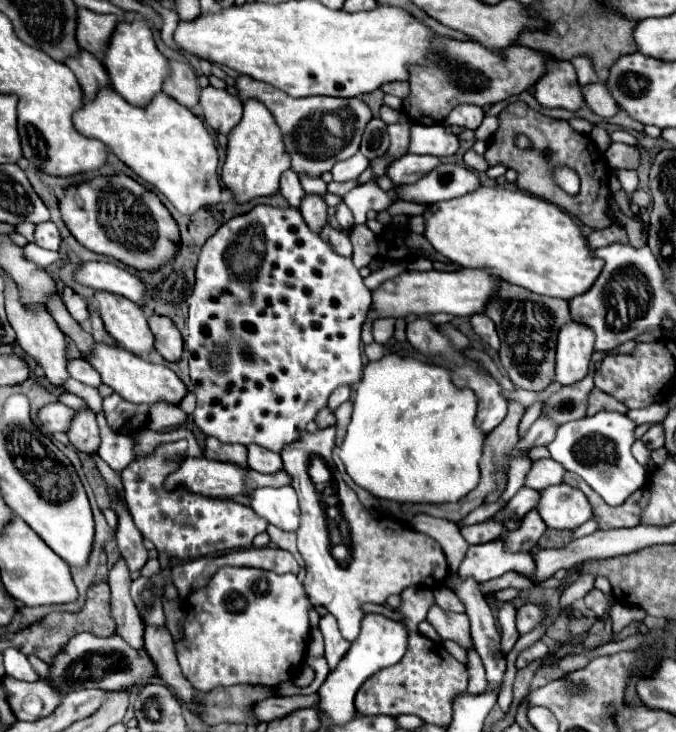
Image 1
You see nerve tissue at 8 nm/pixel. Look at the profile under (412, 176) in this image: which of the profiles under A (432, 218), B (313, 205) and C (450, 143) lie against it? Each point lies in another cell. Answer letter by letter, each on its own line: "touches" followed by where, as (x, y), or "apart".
A: apart
B: apart
C: touches (423, 154)

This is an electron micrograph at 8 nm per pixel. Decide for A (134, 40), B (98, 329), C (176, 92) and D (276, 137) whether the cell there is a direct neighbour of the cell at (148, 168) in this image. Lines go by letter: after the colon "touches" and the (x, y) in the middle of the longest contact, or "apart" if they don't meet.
A: touches (132, 103)
B: apart
C: touches (177, 101)
D: touches (221, 181)

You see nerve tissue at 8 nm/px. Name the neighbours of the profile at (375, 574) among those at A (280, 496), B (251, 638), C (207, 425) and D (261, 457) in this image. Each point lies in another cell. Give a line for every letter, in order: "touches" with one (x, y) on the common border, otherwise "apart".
A: touches (299, 506)
B: touches (305, 594)
C: touches (292, 442)
D: touches (281, 460)

